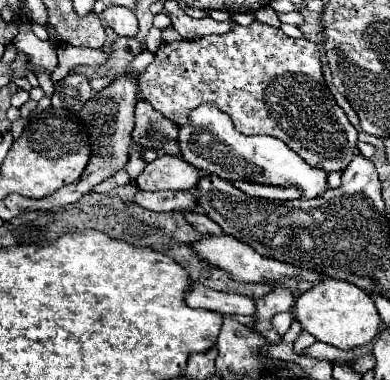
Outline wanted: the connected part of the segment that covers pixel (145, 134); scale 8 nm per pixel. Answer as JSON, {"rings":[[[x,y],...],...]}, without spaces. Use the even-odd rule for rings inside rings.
{"rings":[[[138,101],[134,105],[134,133],[132,137],[144,147],[162,149],[162,153],[180,155],[178,149],[178,127],[170,119],[166,119],[162,113],[154,111],[148,101]]]}

